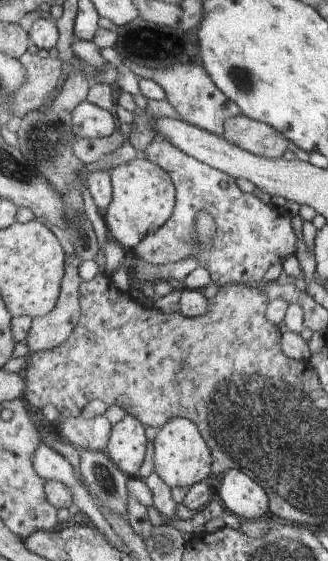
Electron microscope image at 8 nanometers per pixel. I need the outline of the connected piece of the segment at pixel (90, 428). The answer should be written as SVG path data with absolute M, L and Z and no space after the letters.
M96 415L86 420L74 416L55 426L58 434L79 449L106 452L112 425L106 415Z

